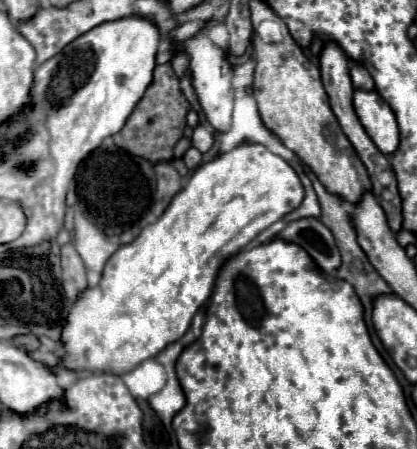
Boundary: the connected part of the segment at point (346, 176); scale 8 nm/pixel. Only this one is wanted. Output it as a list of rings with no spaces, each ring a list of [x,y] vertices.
[[[284,29],[282,43],[268,45],[254,35],[252,45],[256,59],[254,99],[258,103],[262,123],[316,173],[328,191],[344,195],[344,199],[356,203],[372,185],[364,163],[356,155],[348,137],[342,133],[330,109],[328,95],[322,87],[320,69],[304,55],[304,51],[290,37],[288,29]]]

